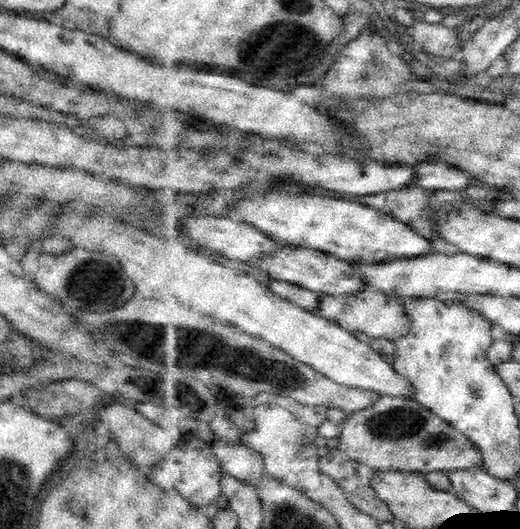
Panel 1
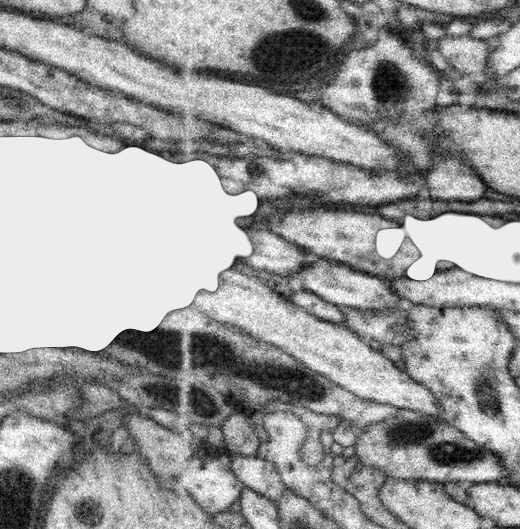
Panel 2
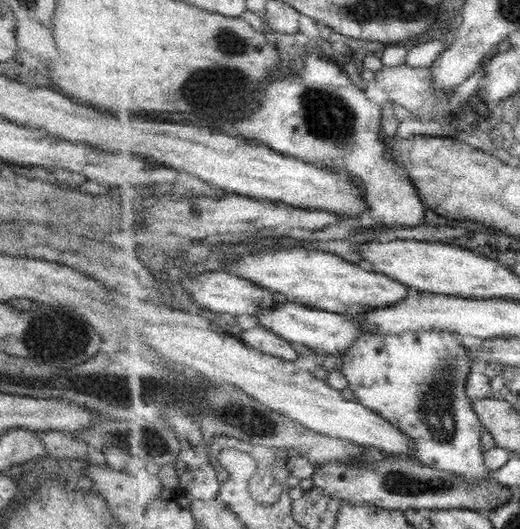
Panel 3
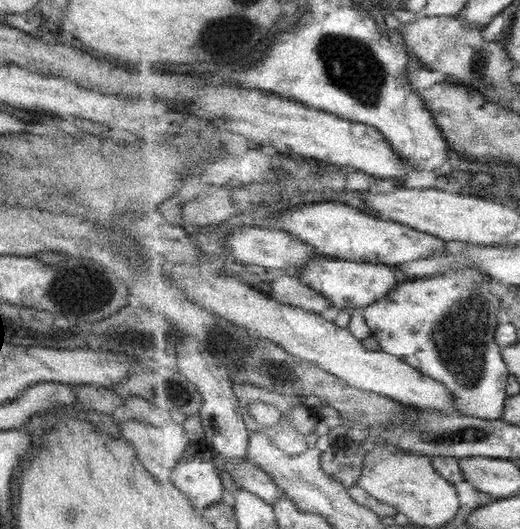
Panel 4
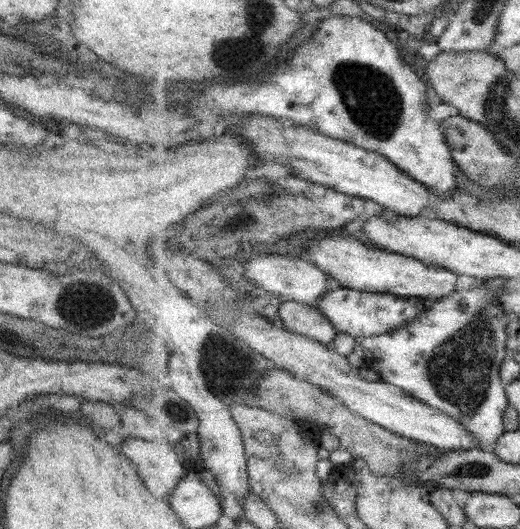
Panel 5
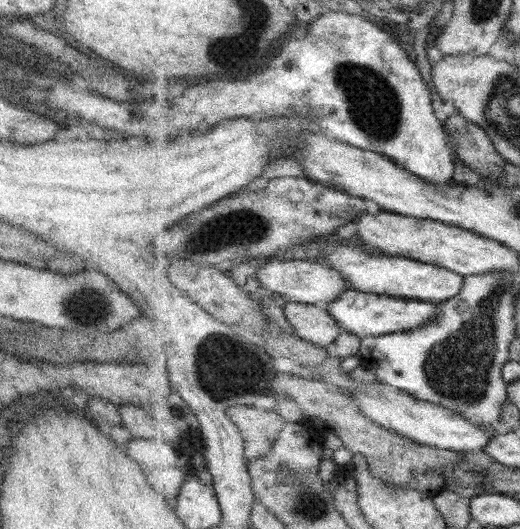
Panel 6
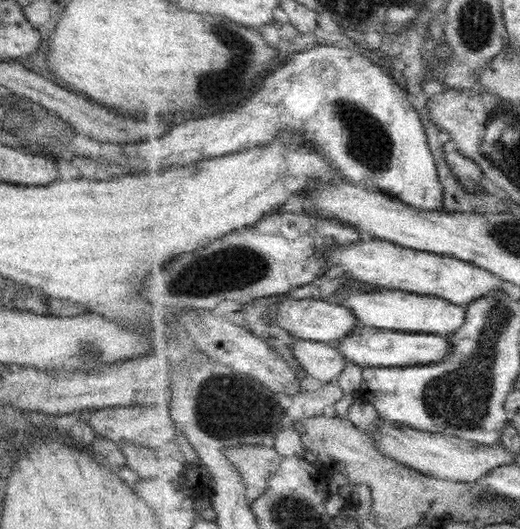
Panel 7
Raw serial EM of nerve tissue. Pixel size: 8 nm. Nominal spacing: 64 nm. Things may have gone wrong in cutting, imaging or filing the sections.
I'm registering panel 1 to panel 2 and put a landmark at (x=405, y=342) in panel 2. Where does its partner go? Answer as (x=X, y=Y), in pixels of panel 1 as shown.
(x=390, y=331)

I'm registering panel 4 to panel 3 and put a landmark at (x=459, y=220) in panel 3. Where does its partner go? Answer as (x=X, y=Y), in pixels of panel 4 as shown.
(x=481, y=169)

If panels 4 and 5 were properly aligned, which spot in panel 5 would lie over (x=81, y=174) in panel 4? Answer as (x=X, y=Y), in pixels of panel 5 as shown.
(x=91, y=188)

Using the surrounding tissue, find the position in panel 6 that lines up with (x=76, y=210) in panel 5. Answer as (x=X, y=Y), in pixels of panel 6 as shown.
(x=76, y=210)

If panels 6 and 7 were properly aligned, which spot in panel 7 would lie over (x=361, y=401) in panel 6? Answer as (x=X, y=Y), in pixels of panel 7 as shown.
(x=363, y=435)

